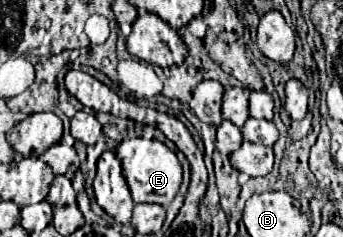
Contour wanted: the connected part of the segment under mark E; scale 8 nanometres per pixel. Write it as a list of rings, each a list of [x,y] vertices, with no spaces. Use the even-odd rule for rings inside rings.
[[[127,138],[117,146],[117,158],[123,164],[123,174],[133,194],[133,202],[155,202],[169,206],[181,186],[181,164],[173,150],[159,140]]]

